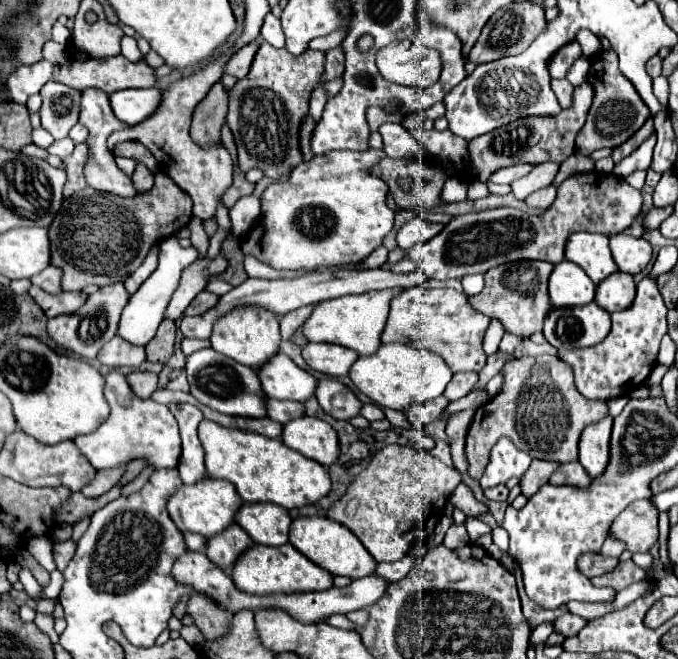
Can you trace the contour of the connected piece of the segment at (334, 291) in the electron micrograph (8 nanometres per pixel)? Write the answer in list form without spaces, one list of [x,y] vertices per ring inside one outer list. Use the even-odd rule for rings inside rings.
[[[367,269],[367,271],[337,271],[337,273],[331,273],[331,271],[315,271],[315,273],[309,273],[309,275],[303,275],[303,277],[295,277],[295,279],[277,279],[277,281],[269,281],[269,279],[247,279],[245,283],[241,283],[239,287],[231,289],[227,295],[223,295],[219,299],[219,303],[209,309],[209,313],[203,313],[201,317],[183,317],[179,321],[179,329],[185,337],[191,337],[191,339],[209,339],[209,333],[213,329],[213,321],[225,313],[229,313],[231,309],[235,309],[237,305],[261,305],[265,309],[271,309],[273,313],[289,313],[293,309],[299,309],[299,307],[305,307],[305,305],[315,305],[319,301],[325,301],[325,299],[333,299],[333,297],[343,297],[343,295],[351,295],[351,293],[365,293],[365,291],[383,291],[383,289],[393,289],[393,287],[399,287],[399,289],[407,289],[407,287],[415,287],[415,285],[423,285],[427,283],[429,277],[417,269],[413,273],[405,273],[405,275],[399,275],[399,273],[391,273],[391,271],[385,271],[385,269]]]

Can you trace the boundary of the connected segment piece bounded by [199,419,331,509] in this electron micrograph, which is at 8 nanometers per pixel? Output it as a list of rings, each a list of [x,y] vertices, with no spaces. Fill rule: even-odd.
[[[205,419],[199,425],[199,439],[205,449],[207,475],[231,481],[245,503],[269,501],[285,509],[293,509],[319,501],[331,489],[327,467],[289,449],[279,439],[229,429]]]

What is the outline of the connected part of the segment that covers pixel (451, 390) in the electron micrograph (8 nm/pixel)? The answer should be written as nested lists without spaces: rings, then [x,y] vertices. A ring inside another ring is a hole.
[[[455,373],[443,395],[449,401],[461,399],[461,397],[465,397],[475,387],[475,383],[477,383],[477,373]]]

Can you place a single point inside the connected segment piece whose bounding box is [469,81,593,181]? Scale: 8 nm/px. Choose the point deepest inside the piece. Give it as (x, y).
(530, 139)

